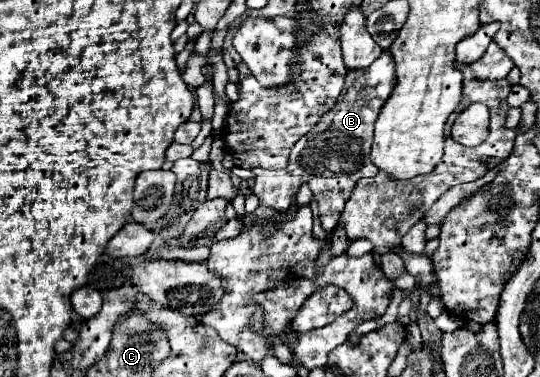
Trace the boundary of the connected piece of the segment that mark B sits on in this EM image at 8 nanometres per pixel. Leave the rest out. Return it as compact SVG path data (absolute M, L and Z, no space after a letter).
M383 53L371 67L357 69L347 73L347 85L337 105L319 119L317 127L305 133L289 155L289 165L285 169L253 169L255 185L253 193L259 197L259 205L265 207L291 207L297 197L297 191L303 183L307 183L313 191L313 197L319 203L319 219L325 231L333 231L343 211L345 201L349 199L355 183L361 177L377 175L377 167L369 159L371 143L373 143L373 123L393 91L395 81L395 63L389 53Z

